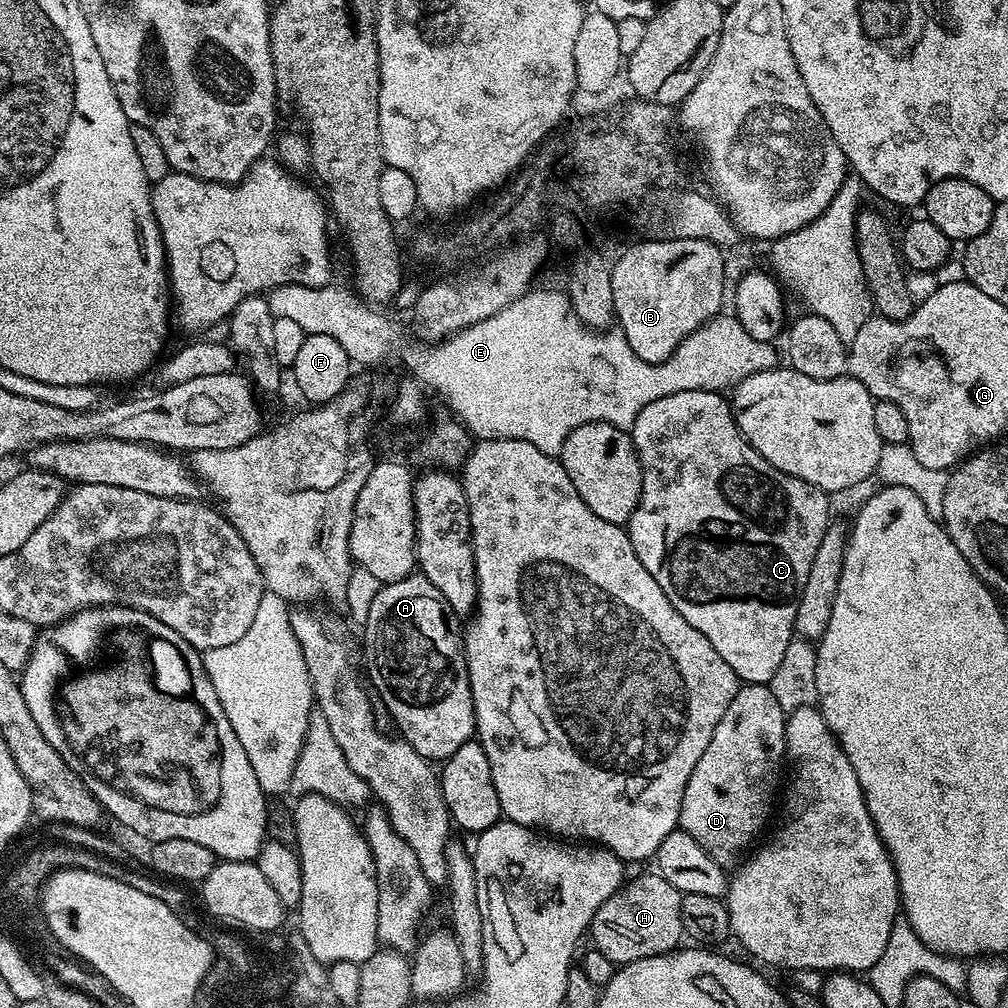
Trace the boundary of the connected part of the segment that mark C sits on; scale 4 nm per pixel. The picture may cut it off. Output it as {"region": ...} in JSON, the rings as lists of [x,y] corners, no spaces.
{"region":[[[682,390],[678,394],[670,394],[666,398],[658,398],[658,402],[650,402],[638,414],[630,429],[632,445],[636,447],[636,457],[640,459],[640,471],[644,473],[644,481],[640,490],[640,500],[630,514],[626,531],[634,546],[634,554],[638,554],[638,562],[650,570],[654,582],[662,586],[662,594],[670,598],[674,610],[694,626],[722,654],[722,658],[734,670],[734,674],[746,684],[771,685],[774,670],[778,670],[782,658],[786,655],[786,646],[794,638],[794,614],[798,610],[798,598],[802,594],[802,586],[806,586],[806,578],[810,575],[810,565],[814,562],[814,554],[818,554],[818,546],[822,543],[822,534],[826,534],[830,523],[828,517],[829,493],[818,486],[810,486],[810,482],[802,482],[802,478],[794,478],[790,474],[782,474],[758,450],[754,450],[746,442],[746,438],[738,430],[732,406],[727,395],[710,390]]]}

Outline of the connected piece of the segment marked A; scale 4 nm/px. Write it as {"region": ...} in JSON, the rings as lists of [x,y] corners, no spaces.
{"region":[[[413,574],[413,575],[410,575],[410,576],[407,576],[407,577],[406,577],[406,578],[402,578],[402,579],[401,579],[401,580],[399,580],[399,581],[398,581],[398,582],[394,582],[394,583],[393,583],[393,584],[386,584],[386,585],[383,585],[383,586],[381,586],[381,587],[380,587],[380,589],[379,589],[379,590],[378,590],[378,594],[377,594],[377,596],[375,596],[375,598],[374,598],[374,602],[373,602],[373,604],[371,604],[371,605],[370,605],[370,614],[369,614],[369,615],[368,615],[368,617],[367,617],[367,618],[366,618],[366,622],[365,622],[365,623],[364,623],[364,625],[362,625],[362,632],[364,632],[364,660],[365,660],[365,662],[366,662],[366,663],[368,663],[368,676],[369,676],[369,677],[368,677],[368,676],[367,676],[367,679],[368,679],[368,680],[369,680],[369,681],[370,681],[370,684],[371,684],[371,680],[370,680],[370,679],[372,679],[372,684],[373,684],[373,685],[372,685],[372,684],[371,684],[371,687],[372,687],[372,688],[373,688],[373,689],[374,689],[374,692],[375,692],[375,688],[374,688],[374,687],[376,687],[376,692],[377,692],[377,693],[376,693],[376,692],[375,692],[375,695],[376,695],[376,696],[377,696],[377,697],[378,697],[378,700],[379,700],[379,696],[378,696],[378,695],[380,695],[380,700],[381,700],[381,702],[382,702],[382,703],[384,703],[384,708],[385,708],[385,710],[386,710],[386,711],[388,711],[388,712],[389,712],[389,714],[390,714],[390,715],[392,715],[392,720],[393,720],[393,722],[394,722],[394,723],[396,723],[396,728],[397,728],[397,730],[396,730],[396,729],[395,729],[395,731],[396,731],[396,732],[397,732],[397,733],[399,733],[399,735],[400,735],[400,736],[401,736],[401,737],[402,737],[402,739],[403,739],[403,740],[405,740],[405,742],[407,742],[407,744],[409,744],[409,745],[410,745],[410,747],[411,747],[411,748],[413,748],[413,750],[415,750],[415,752],[416,752],[416,753],[417,753],[417,754],[419,754],[419,755],[420,755],[420,757],[422,757],[422,758],[423,758],[423,760],[427,760],[427,761],[429,761],[429,762],[443,762],[443,761],[445,761],[445,760],[449,760],[449,759],[450,759],[450,757],[451,757],[451,756],[452,756],[452,755],[453,755],[453,754],[454,754],[454,750],[458,750],[458,746],[462,746],[462,745],[463,745],[463,744],[465,744],[465,742],[466,742],[466,741],[467,741],[467,740],[471,740],[471,739],[473,739],[473,736],[474,736],[474,733],[475,733],[475,730],[476,730],[476,719],[475,719],[475,718],[474,718],[474,706],[473,706],[473,705],[472,705],[472,695],[471,695],[471,694],[470,694],[470,684],[469,684],[469,678],[468,678],[468,660],[467,660],[467,659],[466,659],[466,658],[465,658],[465,657],[464,657],[464,642],[463,642],[463,639],[462,639],[462,632],[461,632],[461,629],[459,629],[459,630],[458,630],[458,629],[456,629],[456,624],[455,624],[455,622],[456,622],[456,623],[457,623],[457,621],[456,621],[456,620],[455,620],[455,619],[454,619],[454,613],[453,613],[453,610],[452,610],[452,607],[450,607],[450,605],[448,605],[448,603],[447,603],[447,602],[445,602],[445,600],[444,600],[444,599],[443,599],[443,598],[442,598],[442,594],[438,594],[438,590],[437,590],[437,589],[436,589],[436,587],[434,587],[434,586],[430,586],[430,582],[429,582],[429,581],[428,581],[428,580],[427,580],[427,579],[426,579],[426,577],[424,577],[424,576],[422,576],[422,575],[419,575],[419,574]]]}

